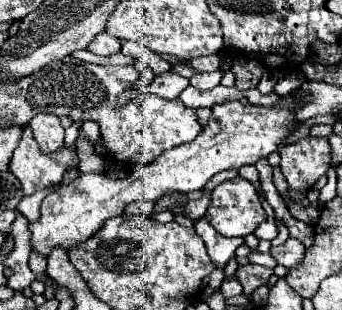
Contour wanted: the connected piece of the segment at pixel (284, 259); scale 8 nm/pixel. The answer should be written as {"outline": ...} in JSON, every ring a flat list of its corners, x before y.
{"outline":[[289,237,283,245,271,247,271,255,277,259,279,265,283,265,283,267,287,267,287,269,293,269,293,267,297,267,297,263,303,259,305,247,303,247,303,243,301,243,299,239]]}

